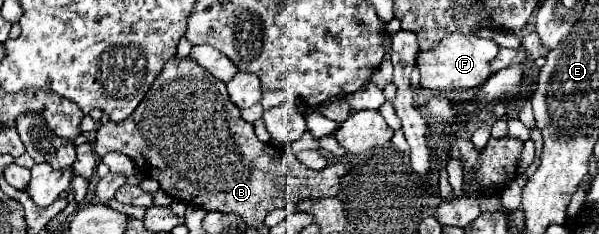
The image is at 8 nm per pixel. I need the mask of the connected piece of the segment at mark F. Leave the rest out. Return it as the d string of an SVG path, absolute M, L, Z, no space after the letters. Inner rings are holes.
M452 33L446 35L432 51L422 51L416 59L420 69L420 87L434 93L442 91L464 91L480 87L488 79L488 63L496 57L498 45L492 39L482 39L476 35Z

